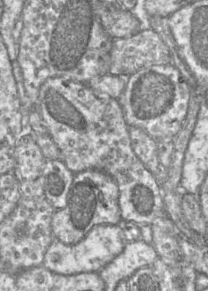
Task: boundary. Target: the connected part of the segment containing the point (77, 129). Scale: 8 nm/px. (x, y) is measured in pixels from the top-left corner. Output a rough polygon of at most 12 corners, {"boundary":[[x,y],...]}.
{"boundary":[[63,77],[37,108],[61,159],[119,189],[122,220],[166,213],[117,99]]}

